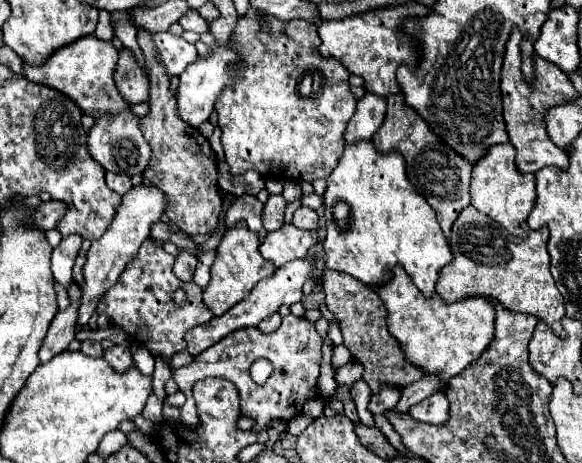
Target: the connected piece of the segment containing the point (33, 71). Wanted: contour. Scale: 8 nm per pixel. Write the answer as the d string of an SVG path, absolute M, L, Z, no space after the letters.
M86 35L86 37L80 37L72 43L68 43L66 47L60 47L40 67L24 63L24 77L34 83L54 87L54 89L62 91L64 95L76 99L76 105L84 113L90 113L92 117L98 117L102 113L116 115L118 111L124 111L126 107L130 107L128 103L124 103L124 99L120 99L120 95L114 87L112 75L114 75L116 59L118 59L118 51L112 43L100 41L94 35Z

